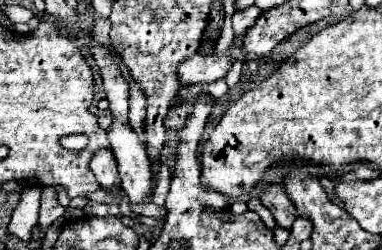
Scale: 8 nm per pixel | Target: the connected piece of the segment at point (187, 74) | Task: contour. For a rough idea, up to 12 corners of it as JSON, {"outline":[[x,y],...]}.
{"outline":[[228,51],[180,63],[182,85],[226,77],[234,61]]}

